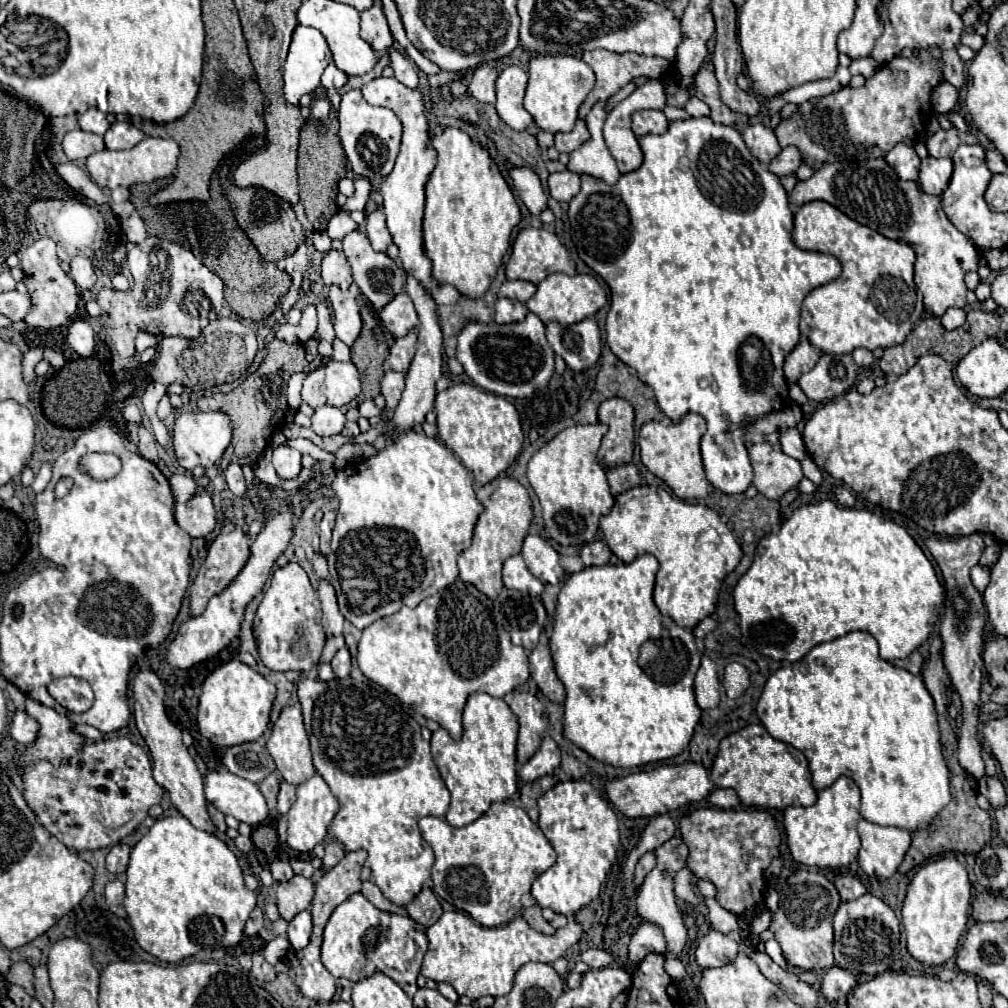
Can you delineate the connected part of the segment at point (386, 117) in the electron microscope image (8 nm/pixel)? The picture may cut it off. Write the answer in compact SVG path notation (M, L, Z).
M349 91L341 99L339 123L341 123L339 137L341 137L343 149L351 163L353 173L367 177L373 183L385 179L393 171L393 165L395 165L395 159L399 153L399 145L401 145L403 125L397 119L397 115L391 109L369 105L363 99L361 91Z

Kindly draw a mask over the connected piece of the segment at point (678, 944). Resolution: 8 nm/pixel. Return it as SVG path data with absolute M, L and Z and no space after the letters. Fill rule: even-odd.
M679 835L671 837L669 841L665 841L663 845L659 845L655 851L657 857L657 865L653 867L653 871L645 877L643 885L637 891L637 915L643 921L653 921L663 929L665 941L667 941L667 955L669 957L677 957L687 941L687 931L683 925L683 919L679 915L679 909L675 905L675 893L673 893L673 879L677 875L677 871L681 871L685 867L687 861L687 845L681 841Z

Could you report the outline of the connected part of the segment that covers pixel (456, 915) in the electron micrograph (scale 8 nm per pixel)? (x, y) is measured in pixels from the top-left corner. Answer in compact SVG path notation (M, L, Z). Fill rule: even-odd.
M451 911L443 913L437 923L427 927L429 951L423 961L421 973L437 983L449 983L459 995L467 995L473 1001L483 995L499 997L511 991L515 973L521 965L529 961L553 963L579 941L581 933L581 923L575 921L575 917L569 917L569 923L557 929L553 935L543 935L529 927L523 917L517 917L501 927L489 929L479 925L465 913Z

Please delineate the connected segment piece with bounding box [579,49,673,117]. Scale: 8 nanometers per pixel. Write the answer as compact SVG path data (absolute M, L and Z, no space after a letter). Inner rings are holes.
M593 49L593 51L587 51L583 53L583 61L593 69L595 77L597 77L597 83L595 83L595 89L589 93L587 101L581 105L579 109L579 117L585 117L595 103L599 101L607 101L611 95L615 95L621 87L625 87L631 79L635 77L649 77L649 79L657 79L661 77L665 71L669 71L673 67L673 63L669 63L667 59L661 59L661 57L643 57L643 55L637 55L637 53L623 53L623 55L617 55L617 53L611 53L611 51L605 51L605 49Z

